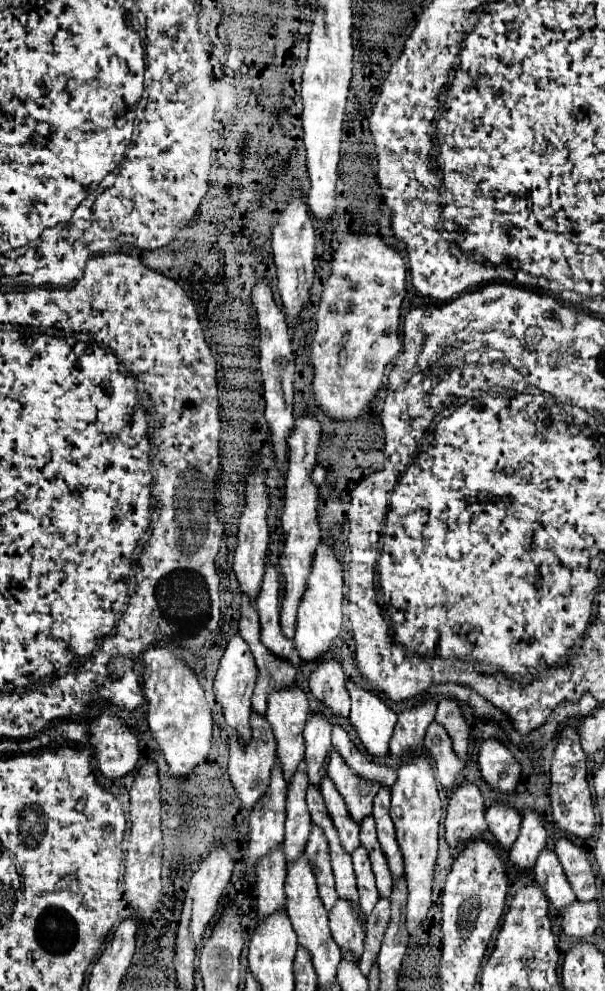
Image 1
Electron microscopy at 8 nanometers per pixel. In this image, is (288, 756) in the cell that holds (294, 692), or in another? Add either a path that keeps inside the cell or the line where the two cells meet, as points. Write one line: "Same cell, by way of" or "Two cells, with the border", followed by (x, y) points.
Same cell, by way of (297, 713), (287, 724)

